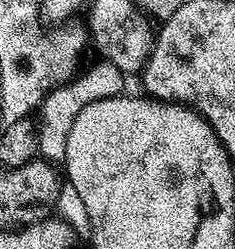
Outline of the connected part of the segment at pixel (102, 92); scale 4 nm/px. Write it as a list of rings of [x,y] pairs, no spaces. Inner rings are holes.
[[[98,60],[95,66],[90,66],[85,70],[86,67],[65,86],[58,86],[55,90],[51,90],[40,103],[42,122],[40,118],[36,126],[38,149],[43,159],[55,164],[61,163],[65,159],[68,132],[72,132],[72,123],[76,121],[76,116],[80,116],[83,108],[88,108],[88,104],[92,104],[92,100],[119,97],[125,91],[122,89],[128,82],[127,75],[123,74],[120,68],[116,68],[116,64],[105,60]]]

